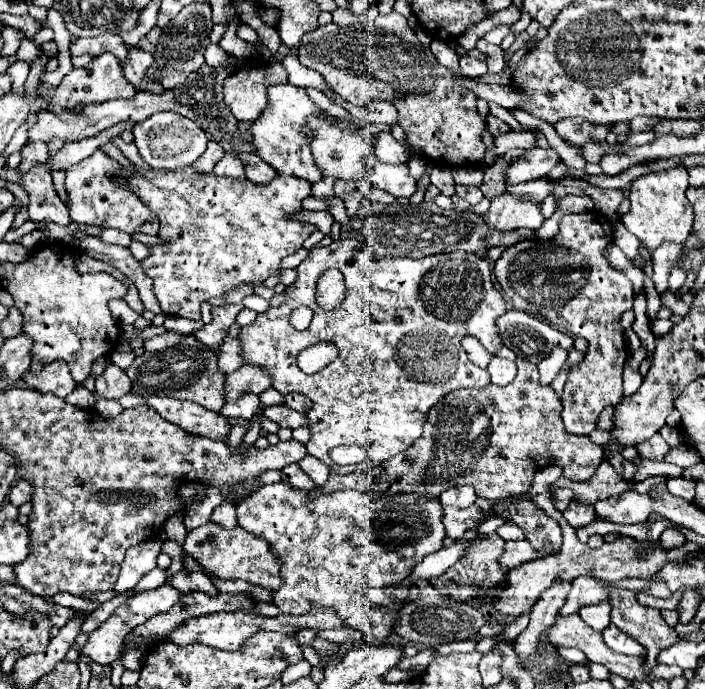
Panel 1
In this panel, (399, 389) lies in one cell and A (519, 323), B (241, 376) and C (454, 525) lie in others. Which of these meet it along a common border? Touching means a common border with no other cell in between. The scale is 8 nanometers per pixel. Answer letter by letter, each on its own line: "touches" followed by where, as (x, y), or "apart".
A: touches (498, 327)
B: touches (264, 370)
C: apart

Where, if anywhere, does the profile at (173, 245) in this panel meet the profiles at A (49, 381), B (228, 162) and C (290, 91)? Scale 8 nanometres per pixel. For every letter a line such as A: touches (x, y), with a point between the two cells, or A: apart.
A: apart
B: touches (227, 176)
C: touches (296, 177)

